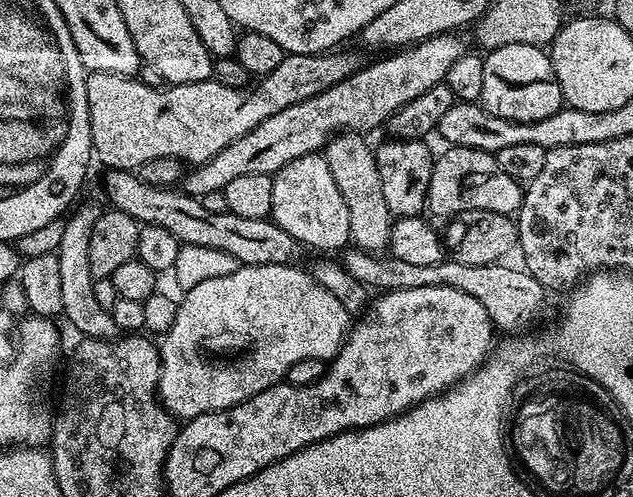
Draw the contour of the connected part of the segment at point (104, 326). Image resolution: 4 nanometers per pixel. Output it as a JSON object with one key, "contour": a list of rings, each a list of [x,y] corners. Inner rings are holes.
{"contour":[[[80,205],[65,220],[64,235],[60,238],[60,247],[57,252],[60,259],[60,287],[64,290],[64,307],[61,316],[67,317],[71,327],[79,329],[83,338],[114,339],[119,336],[118,328],[116,323],[112,323],[110,310],[100,307],[100,302],[96,299],[94,290],[96,279],[92,275],[92,266],[88,263],[88,246],[92,244],[92,227],[96,227],[96,219],[100,219],[104,209],[103,206],[98,205]]]}

